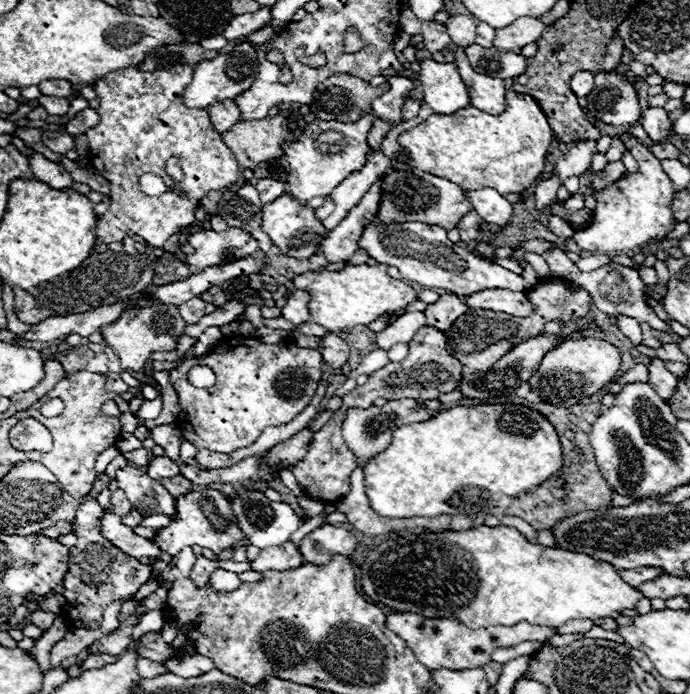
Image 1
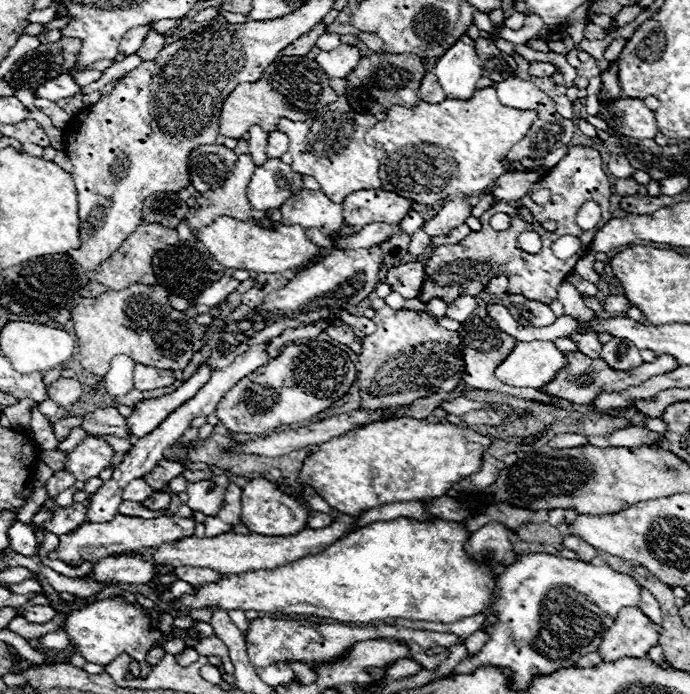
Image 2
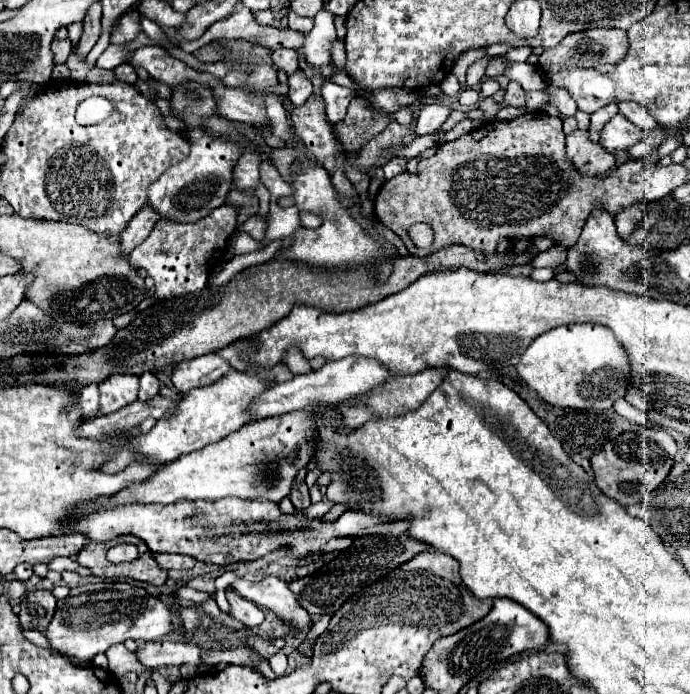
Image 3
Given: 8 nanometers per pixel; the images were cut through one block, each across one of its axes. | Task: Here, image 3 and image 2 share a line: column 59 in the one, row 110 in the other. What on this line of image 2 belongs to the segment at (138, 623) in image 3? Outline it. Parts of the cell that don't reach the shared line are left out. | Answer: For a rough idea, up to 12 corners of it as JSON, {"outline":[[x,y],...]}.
{"outline":[[638,98],[614,102],[608,122],[632,138],[658,134],[654,112]]}

